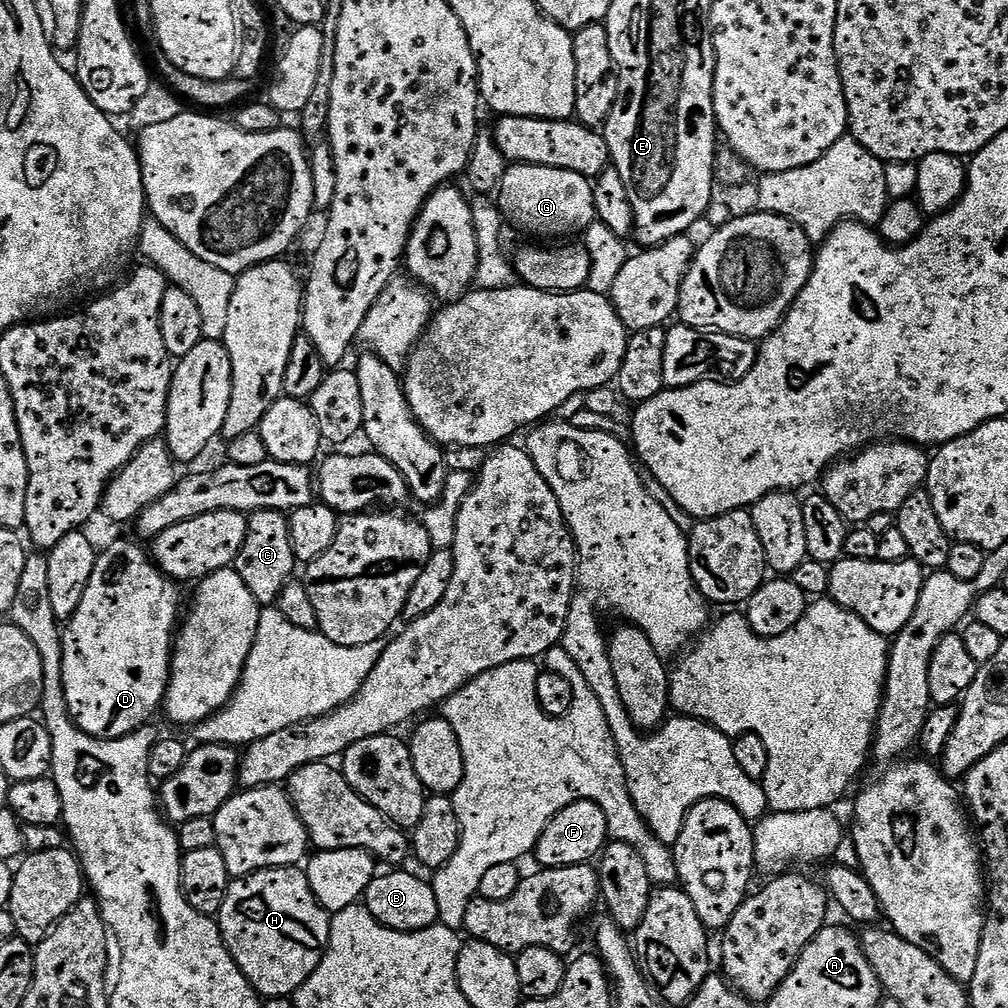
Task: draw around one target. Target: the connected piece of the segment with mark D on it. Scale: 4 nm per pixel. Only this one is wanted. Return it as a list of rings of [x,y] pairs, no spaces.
[[[116,540],[97,555],[86,594],[82,594],[78,610],[74,610],[62,632],[64,700],[73,724],[87,736],[117,740],[145,727],[151,721],[148,719],[161,711],[172,678],[174,637],[182,616],[180,592],[176,588],[179,588],[177,581],[157,568],[145,545],[143,548],[132,540]]]

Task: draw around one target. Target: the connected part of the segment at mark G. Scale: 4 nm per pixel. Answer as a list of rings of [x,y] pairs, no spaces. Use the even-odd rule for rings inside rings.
[[[513,163],[511,167],[507,169],[504,173],[503,179],[500,180],[500,187],[498,189],[498,197],[500,196],[500,201],[498,201],[498,207],[501,212],[504,213],[505,217],[509,221],[512,220],[521,228],[524,232],[533,232],[536,236],[568,236],[564,238],[572,238],[575,232],[580,232],[583,228],[588,228],[591,224],[595,225],[597,223],[596,219],[596,207],[594,206],[594,194],[592,193],[593,181],[587,176],[578,174],[574,170],[562,170],[561,168],[551,168],[550,166],[538,166],[537,164],[518,164]]]

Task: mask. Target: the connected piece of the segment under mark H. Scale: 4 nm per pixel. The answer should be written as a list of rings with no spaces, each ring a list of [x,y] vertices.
[[[296,866],[264,868],[250,876],[233,879],[228,885],[226,902],[222,902],[220,907],[218,923],[234,962],[238,962],[242,974],[246,974],[264,998],[291,997],[305,984],[310,974],[314,974],[318,962],[322,962],[332,925],[329,912],[316,901],[314,890],[310,890],[307,871]]]

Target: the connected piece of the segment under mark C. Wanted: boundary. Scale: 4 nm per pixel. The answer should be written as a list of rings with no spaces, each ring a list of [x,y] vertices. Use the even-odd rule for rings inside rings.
[[[269,508],[251,513],[248,516],[246,542],[242,542],[242,550],[234,565],[236,572],[249,587],[250,594],[254,594],[261,606],[275,605],[284,587],[294,579],[295,572],[292,571],[295,568],[298,568],[298,561],[294,554],[288,516]]]

